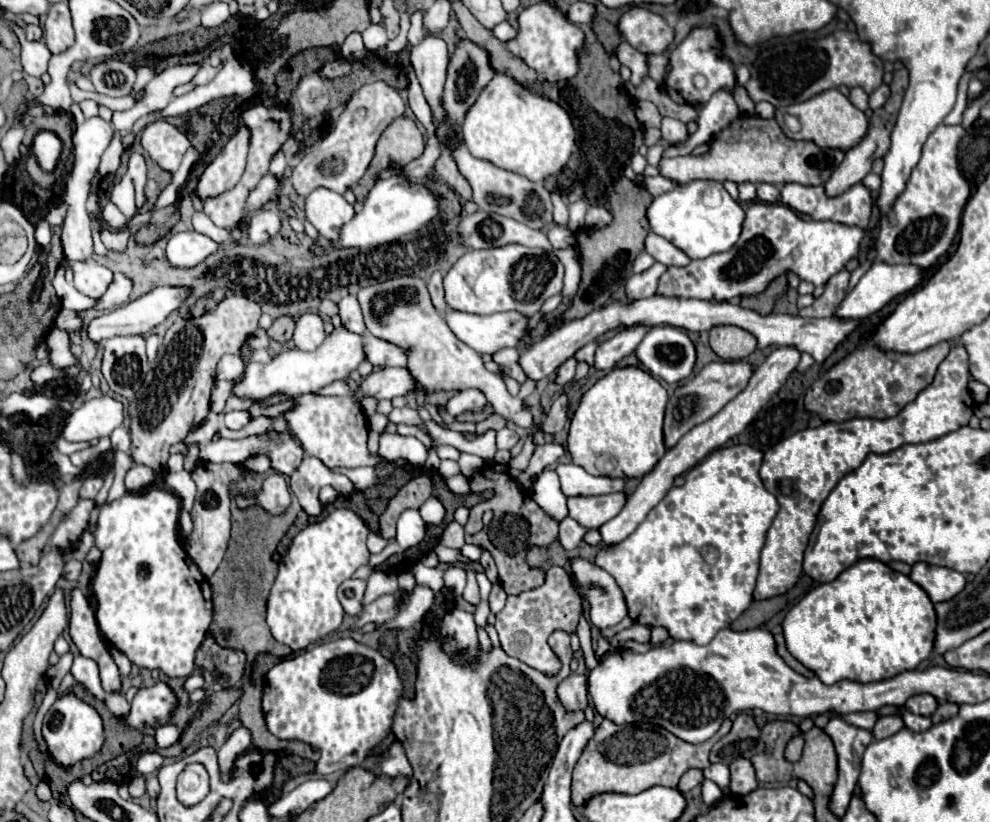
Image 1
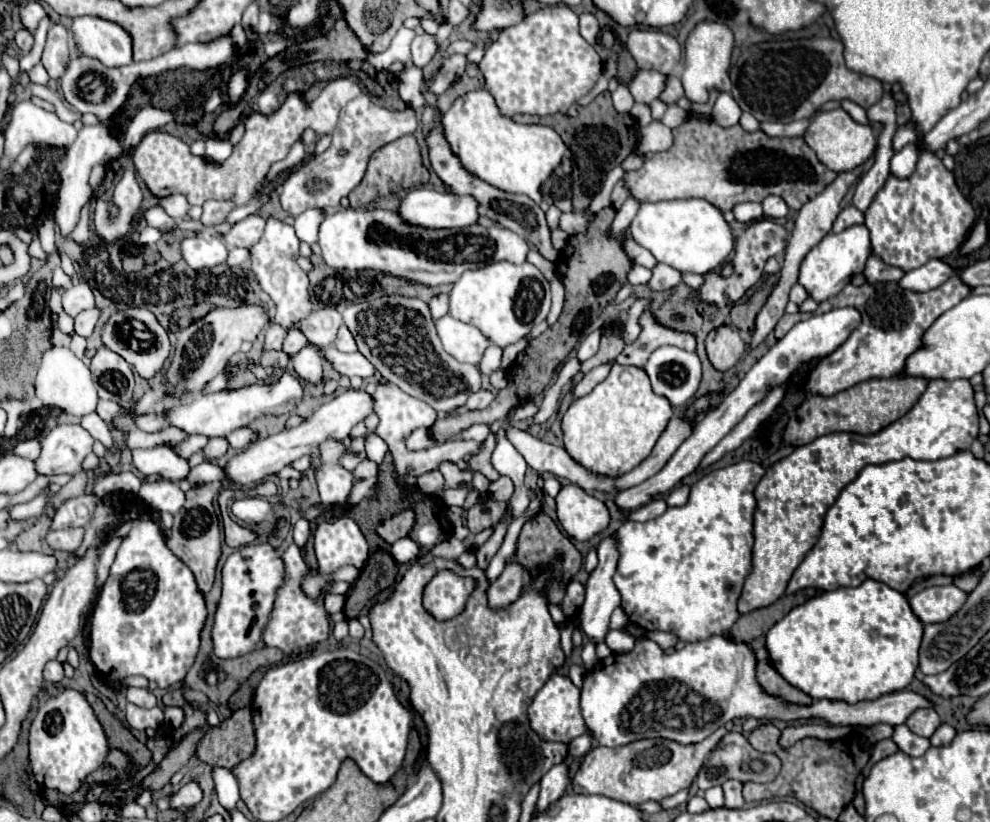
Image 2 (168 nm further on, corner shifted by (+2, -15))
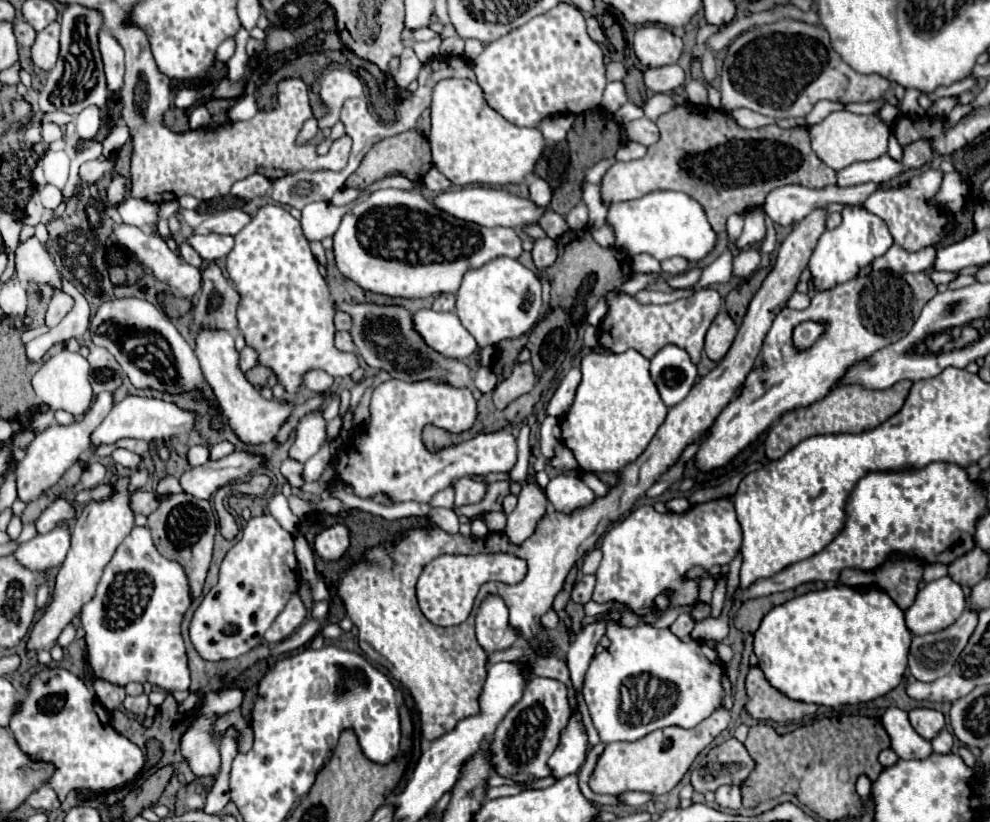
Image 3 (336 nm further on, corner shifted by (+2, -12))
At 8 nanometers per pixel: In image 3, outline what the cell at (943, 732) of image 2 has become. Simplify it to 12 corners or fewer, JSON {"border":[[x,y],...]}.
{"border":[[941,730],[933,740],[933,752],[949,754],[953,734]]}

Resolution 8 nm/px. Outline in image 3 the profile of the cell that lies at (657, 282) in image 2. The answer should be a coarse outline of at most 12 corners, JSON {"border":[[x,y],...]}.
{"border":[[687,258],[663,260],[663,274],[683,274],[689,270]]}

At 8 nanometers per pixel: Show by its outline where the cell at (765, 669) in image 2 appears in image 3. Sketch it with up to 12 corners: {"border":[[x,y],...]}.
{"border":[[759,668],[745,678],[745,710],[755,720],[801,720],[815,704],[777,692]]}

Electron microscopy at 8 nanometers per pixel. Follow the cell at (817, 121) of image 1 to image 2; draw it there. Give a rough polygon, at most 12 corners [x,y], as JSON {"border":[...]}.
{"border":[[843,109],[819,111],[803,141],[831,171],[863,165],[877,141]]}

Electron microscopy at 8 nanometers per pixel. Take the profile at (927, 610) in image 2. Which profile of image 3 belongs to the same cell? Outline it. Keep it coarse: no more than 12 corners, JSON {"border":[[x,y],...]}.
{"border":[[949,576],[929,582],[905,612],[913,636],[949,628],[965,596]]}

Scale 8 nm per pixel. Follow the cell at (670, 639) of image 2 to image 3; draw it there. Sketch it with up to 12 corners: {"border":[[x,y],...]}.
{"border":[[681,614],[671,632],[685,638],[695,628],[691,614]]}

